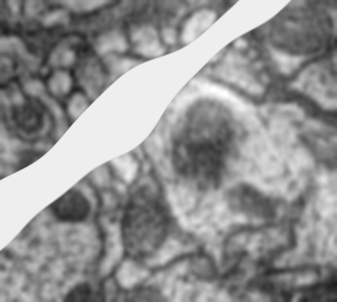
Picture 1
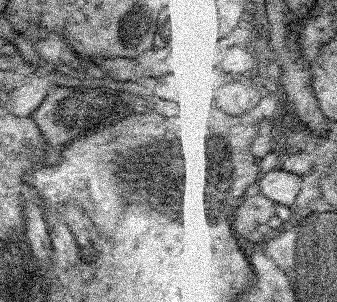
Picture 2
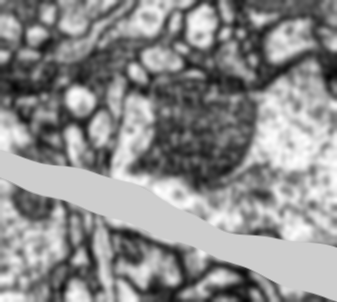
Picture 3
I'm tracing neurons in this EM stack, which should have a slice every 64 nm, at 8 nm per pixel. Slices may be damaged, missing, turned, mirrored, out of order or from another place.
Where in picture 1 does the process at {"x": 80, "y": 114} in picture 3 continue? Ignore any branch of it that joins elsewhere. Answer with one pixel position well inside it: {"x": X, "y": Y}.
{"x": 60, "y": 84}

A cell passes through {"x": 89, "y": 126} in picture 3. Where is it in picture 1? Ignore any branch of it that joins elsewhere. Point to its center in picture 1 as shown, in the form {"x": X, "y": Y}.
{"x": 126, "y": 166}

